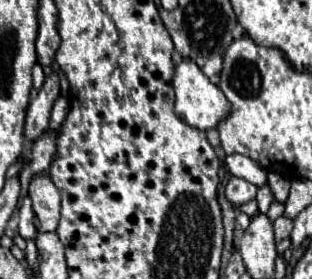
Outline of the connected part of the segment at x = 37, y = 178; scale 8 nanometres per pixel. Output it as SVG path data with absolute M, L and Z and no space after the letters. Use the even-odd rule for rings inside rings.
M37 173L31 179L29 195L33 199L33 211L41 223L41 233L53 233L61 219L61 195L51 183L49 175Z

